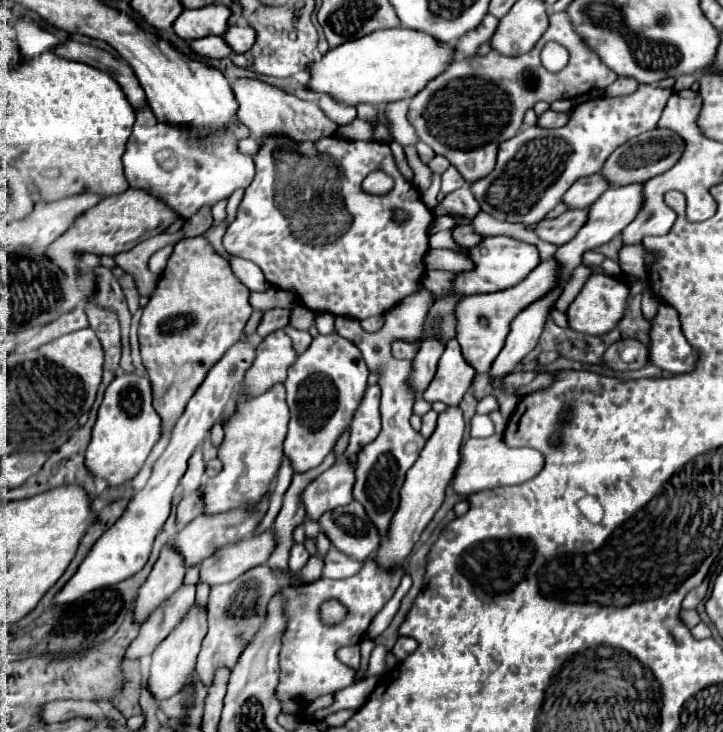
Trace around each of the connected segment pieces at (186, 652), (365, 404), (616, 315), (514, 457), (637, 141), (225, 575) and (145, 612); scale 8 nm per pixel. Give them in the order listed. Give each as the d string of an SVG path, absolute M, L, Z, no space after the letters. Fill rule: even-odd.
M194 604L188 616L182 620L182 624L152 654L152 666L146 688L156 700L172 697L192 678L192 674L196 672L196 656L200 652L204 636L206 636L206 610Z
M377 384L366 390L366 396L354 416L350 444L348 444L344 456L360 452L366 444L370 444L378 436L378 432L380 432L380 410L378 410L380 399L381 389Z
M592 274L586 280L580 294L568 306L568 310L566 310L568 322L572 324L574 330L584 332L584 334L594 334L594 336L606 334L606 332L614 330L616 324L624 318L628 294L630 294L630 288L626 286L626 280L612 278L612 276L606 276L606 274Z
M492 434L488 438L470 438L462 446L462 460L454 476L454 490L458 494L474 494L486 488L522 484L534 478L542 470L542 466L544 466L544 458L538 450L510 448L504 444L500 434Z
M668 128L648 130L642 136L636 136L636 138L628 140L626 144L622 144L620 148L616 148L610 154L610 158L606 160L606 164L602 168L602 176L606 176L606 180L610 184L620 184L620 186L646 182L646 180L670 170L682 158L684 148L686 148L686 142L682 140L682 136L678 136L678 132L670 132Z
M272 528L260 536L250 536L246 540L240 540L238 544L224 546L214 556L206 558L200 564L200 582L212 588L216 584L226 584L230 580L236 580L250 568L266 564L274 548L276 540Z
M166 544L146 584L138 592L138 598L132 610L132 622L142 626L150 618L150 614L182 586L184 572L186 568L182 564L182 556L170 544Z

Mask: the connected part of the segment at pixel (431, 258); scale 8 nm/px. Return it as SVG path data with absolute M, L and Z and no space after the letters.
M428 250L424 258L426 270L452 270L452 272L468 272L474 268L474 262L458 252L458 250Z

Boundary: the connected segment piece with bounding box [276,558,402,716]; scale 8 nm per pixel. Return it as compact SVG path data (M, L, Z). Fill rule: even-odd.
M374 558L366 560L362 570L344 580L330 580L330 578L320 578L320 582L312 582L304 588L294 588L286 586L284 596L286 596L286 618L288 626L282 636L282 652L280 652L280 684L278 684L278 698L282 702L282 712L298 714L304 716L304 708L314 702L322 694L332 694L338 688L344 688L348 684L353 684L345 689L334 692L334 703L328 708L324 708L328 714L342 710L342 708L352 708L358 710L364 706L368 696L372 694L374 686L378 684L379 677L371 676L358 682L356 670L344 666L336 658L336 650L342 646L358 644L362 636L366 634L366 628L370 626L372 618L384 608L384 604L394 596L398 584L402 578L402 570L396 572L382 572L376 564ZM326 600L338 600L340 604L346 606L348 614L340 624L328 626L322 624L318 618L320 604ZM332 664L336 664L336 672L332 672Z

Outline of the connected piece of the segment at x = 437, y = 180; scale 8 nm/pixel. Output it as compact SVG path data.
M434 173L432 177L432 183L427 191L422 193L422 201L429 209L434 209L439 204L437 196L440 192L441 176Z

